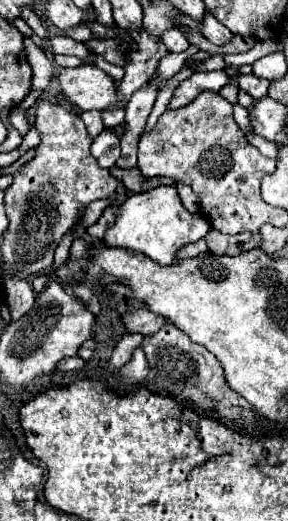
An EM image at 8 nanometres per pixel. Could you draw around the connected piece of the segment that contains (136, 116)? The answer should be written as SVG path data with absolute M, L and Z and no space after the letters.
M154 79L146 81L128 101L126 105L126 131L124 131L124 137L120 141L122 145L122 155L120 159L116 161L118 167L134 167L136 165L136 149L138 149L138 139L144 131L144 125L146 125L146 119L154 107L154 101L156 101L156 95L158 95L158 85Z

